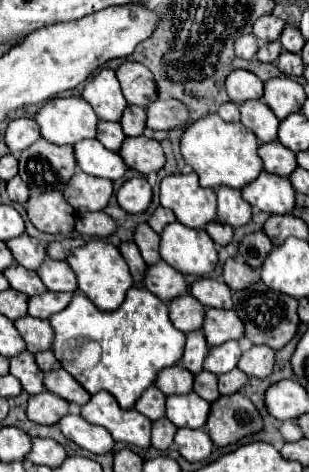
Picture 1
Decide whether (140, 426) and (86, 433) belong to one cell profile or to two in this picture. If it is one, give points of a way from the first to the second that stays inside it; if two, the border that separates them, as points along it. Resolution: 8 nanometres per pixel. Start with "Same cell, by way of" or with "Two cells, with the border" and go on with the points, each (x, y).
Two cells, with the border (80, 415), (87, 422), (106, 428), (106, 431), (110, 432), (115, 441)

